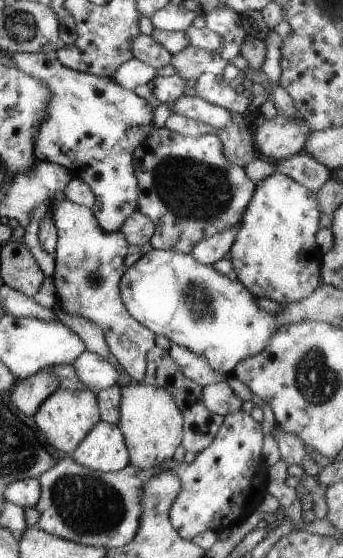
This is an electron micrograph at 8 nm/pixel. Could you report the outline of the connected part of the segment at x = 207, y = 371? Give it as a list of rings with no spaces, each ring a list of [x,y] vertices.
[[[171,344],[167,350],[169,357],[174,361],[175,365],[178,365],[182,374],[200,387],[206,387],[210,383],[218,383],[226,378],[222,373],[214,371],[208,361],[204,359],[204,355],[192,353],[184,347],[180,347],[175,344]]]

